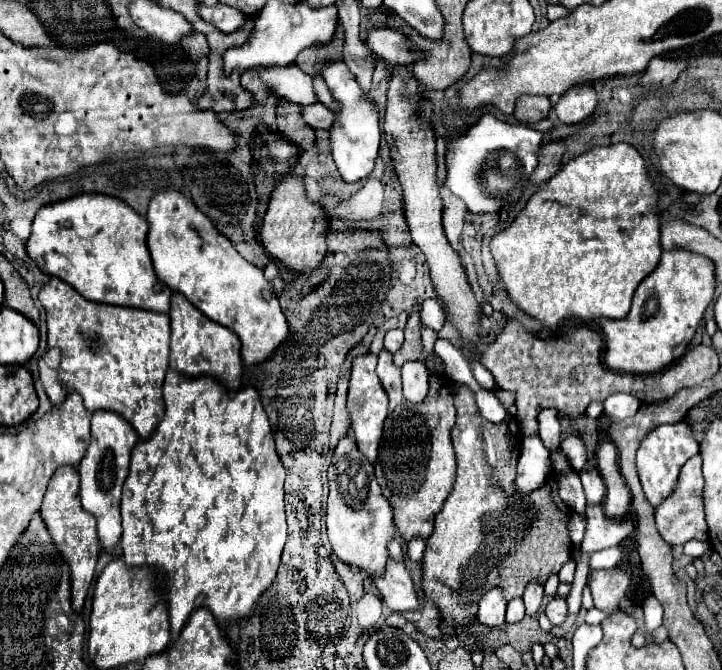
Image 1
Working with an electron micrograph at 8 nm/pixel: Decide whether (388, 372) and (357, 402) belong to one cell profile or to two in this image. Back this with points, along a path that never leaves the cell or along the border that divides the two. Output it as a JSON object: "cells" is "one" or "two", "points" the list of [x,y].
{"cells":"two","points":[[378,356],[377,374],[380,378],[380,381],[382,382],[382,385],[384,386],[384,389],[386,390],[386,393],[388,394],[390,411]]}

